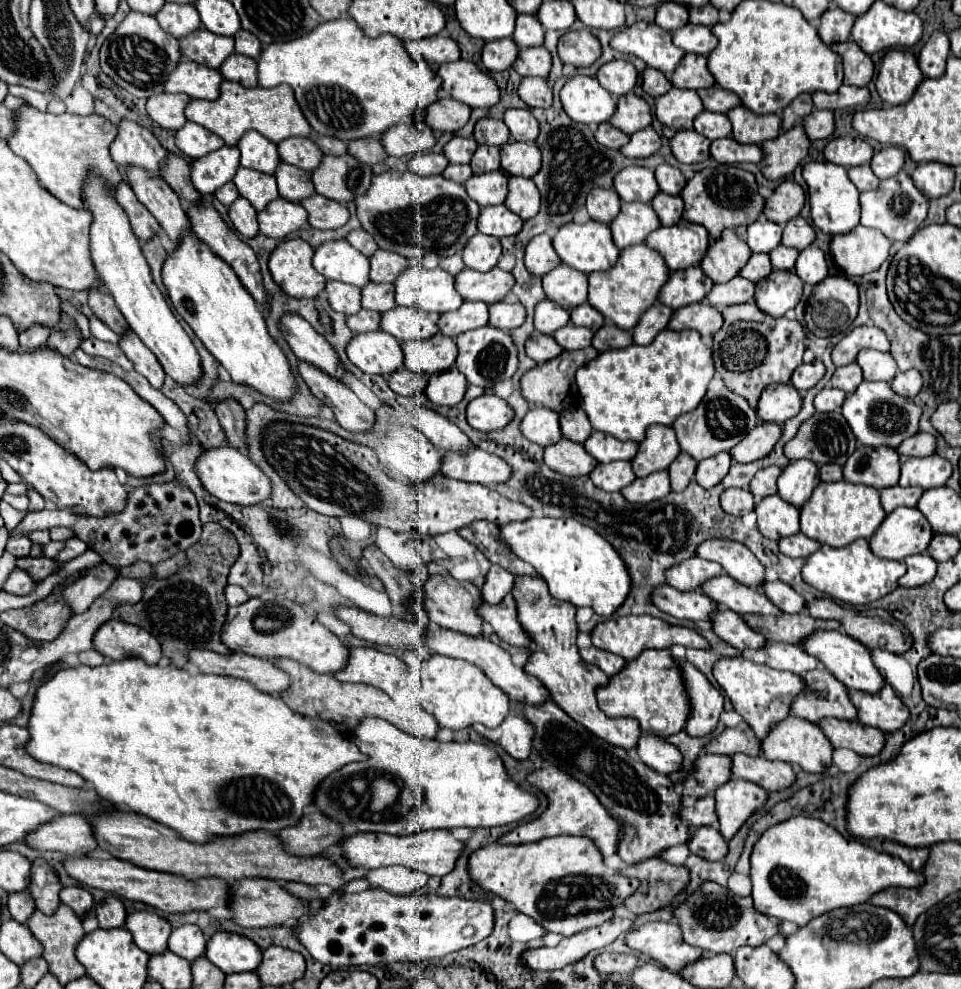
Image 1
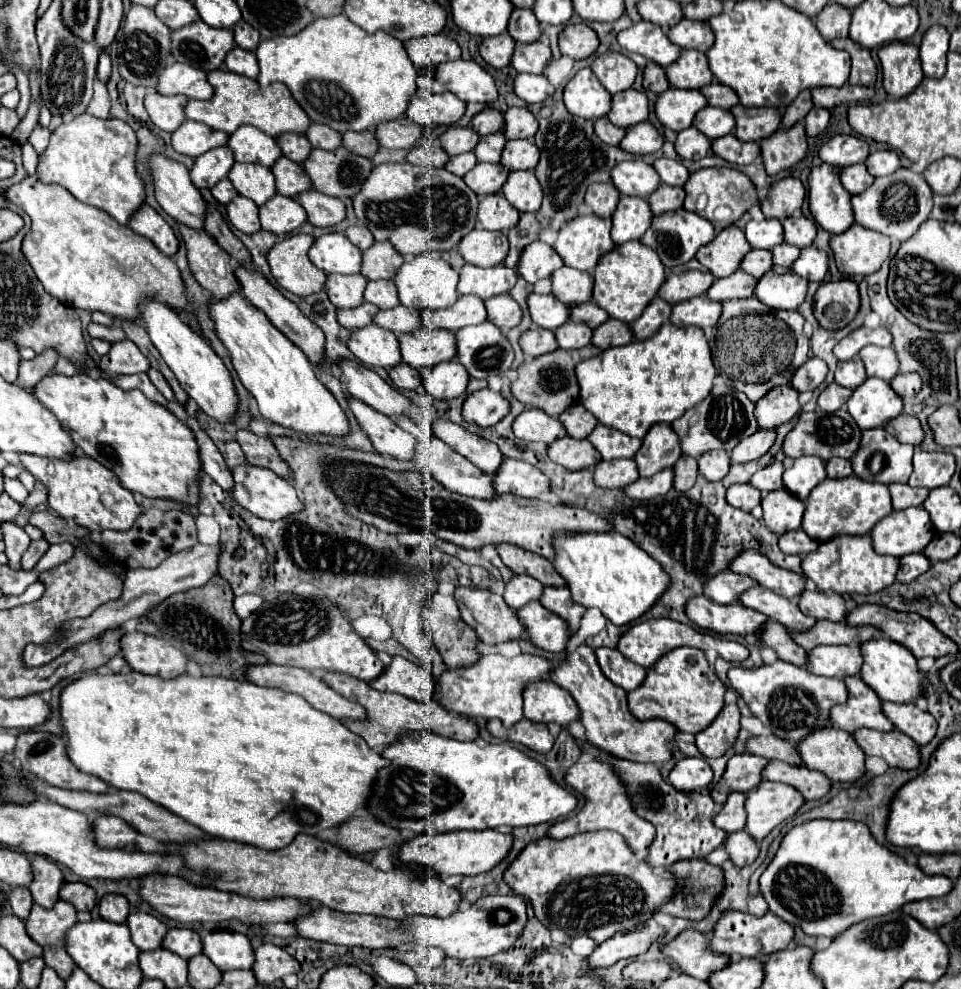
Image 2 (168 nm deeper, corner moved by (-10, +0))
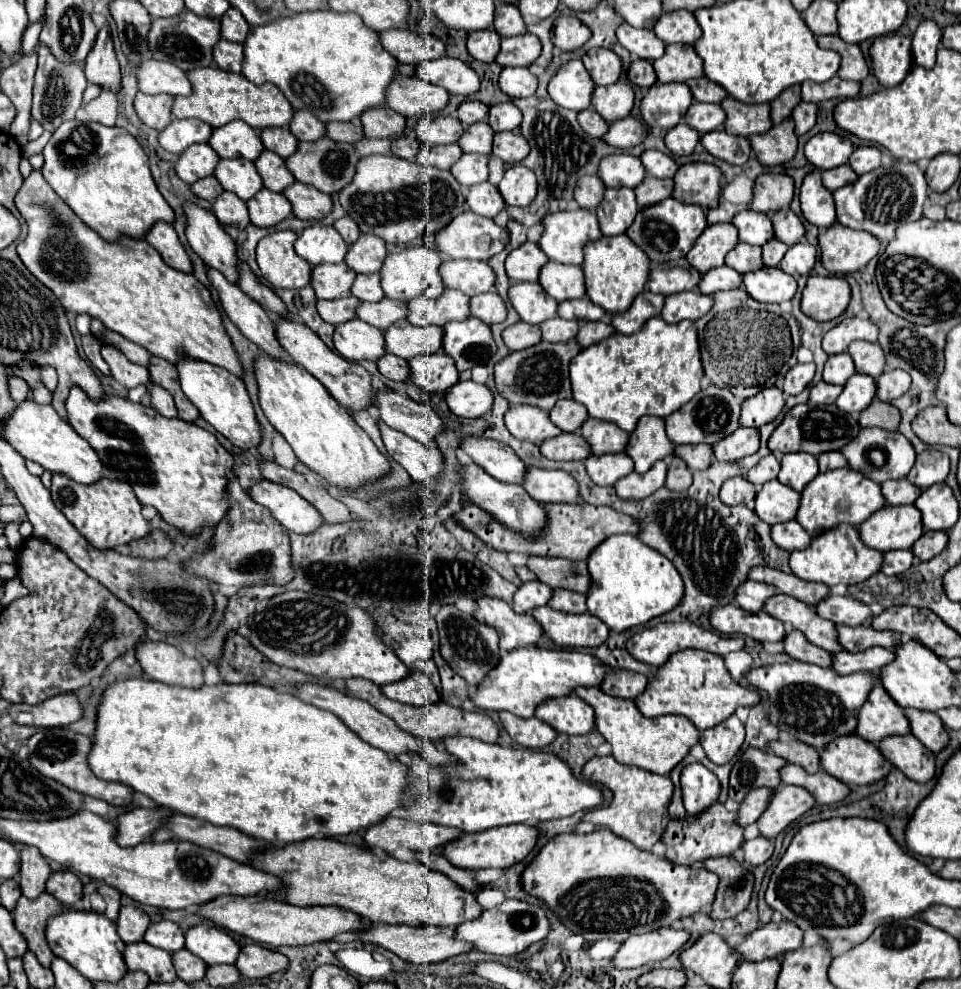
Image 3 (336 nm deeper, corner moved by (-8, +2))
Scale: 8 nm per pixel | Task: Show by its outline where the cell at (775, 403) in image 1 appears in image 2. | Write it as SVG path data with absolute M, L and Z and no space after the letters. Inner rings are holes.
M777 386L769 390L755 404L755 418L759 428L777 428L779 424L785 424L797 416L801 412L797 396L799 392L791 386Z

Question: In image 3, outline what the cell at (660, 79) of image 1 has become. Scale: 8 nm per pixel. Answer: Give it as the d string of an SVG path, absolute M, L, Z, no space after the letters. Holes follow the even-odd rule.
M633 60L631 68L627 70L627 76L633 84L641 88L651 88L657 82L657 74L649 60Z

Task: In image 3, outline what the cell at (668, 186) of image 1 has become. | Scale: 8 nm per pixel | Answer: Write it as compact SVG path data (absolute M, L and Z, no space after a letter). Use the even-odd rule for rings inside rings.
M645 150L641 154L641 162L643 162L647 174L651 174L655 178L673 178L675 170L679 168L671 156L667 156L659 150Z

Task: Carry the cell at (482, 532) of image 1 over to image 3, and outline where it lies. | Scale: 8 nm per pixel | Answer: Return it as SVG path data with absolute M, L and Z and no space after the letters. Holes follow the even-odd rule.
M529 556L525 564L537 580L543 584L555 588L565 588L565 590L575 590L585 594L589 588L589 574L587 574L587 584L585 584L585 562L577 560L565 560L565 558L541 558L541 556Z

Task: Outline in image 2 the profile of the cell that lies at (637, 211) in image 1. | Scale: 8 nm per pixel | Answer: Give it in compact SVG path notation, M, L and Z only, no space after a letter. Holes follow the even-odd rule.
M621 196L619 204L611 216L611 240L619 246L629 240L639 240L649 228L653 214L649 212L647 200L639 196Z

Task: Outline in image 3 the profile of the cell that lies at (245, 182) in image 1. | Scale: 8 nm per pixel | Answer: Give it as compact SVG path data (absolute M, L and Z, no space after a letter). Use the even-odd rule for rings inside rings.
M243 158L219 160L213 176L221 182L225 190L235 192L245 202L263 188L263 178L259 176L255 164Z

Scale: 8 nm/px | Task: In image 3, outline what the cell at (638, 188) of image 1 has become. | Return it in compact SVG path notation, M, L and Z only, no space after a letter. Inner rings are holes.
M613 154L601 160L599 176L607 188L633 188L645 180L647 172L639 158L631 154Z

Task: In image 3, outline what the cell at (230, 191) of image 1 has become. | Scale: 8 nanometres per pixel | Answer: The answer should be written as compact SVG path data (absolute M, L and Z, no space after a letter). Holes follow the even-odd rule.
M207 176L207 178L201 178L199 182L191 184L191 190L193 190L199 198L213 202L213 200L223 192L223 186L219 184L219 180L217 180L215 176Z

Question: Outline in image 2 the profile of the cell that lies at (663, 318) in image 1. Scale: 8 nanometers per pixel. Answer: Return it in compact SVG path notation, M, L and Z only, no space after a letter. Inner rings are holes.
M655 296L655 300L649 302L649 306L643 310L643 314L631 324L631 330L633 330L633 336L635 340L645 340L649 336L653 336L661 324L665 324L671 316L671 304L661 300L659 296Z

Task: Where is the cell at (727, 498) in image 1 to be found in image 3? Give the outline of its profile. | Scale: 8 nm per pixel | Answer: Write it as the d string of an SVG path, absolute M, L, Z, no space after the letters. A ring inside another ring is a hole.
M735 476L729 478L723 486L721 486L721 502L729 504L729 506L739 506L739 504L747 504L751 500L755 500L755 486L743 478L743 476Z

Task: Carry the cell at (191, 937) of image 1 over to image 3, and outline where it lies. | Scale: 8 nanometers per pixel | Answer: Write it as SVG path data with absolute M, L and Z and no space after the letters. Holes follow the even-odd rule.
M161 920L149 926L145 934L145 942L149 942L155 948L167 950L167 952L179 952L185 948L185 934L181 928L171 920Z

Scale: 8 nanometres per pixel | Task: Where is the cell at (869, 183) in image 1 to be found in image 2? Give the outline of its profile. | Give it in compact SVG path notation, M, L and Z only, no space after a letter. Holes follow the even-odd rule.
M853 164L853 166L841 170L841 184L849 194L863 192L865 188L869 188L869 184L873 184L873 180L875 178L869 176L869 172L863 164Z

